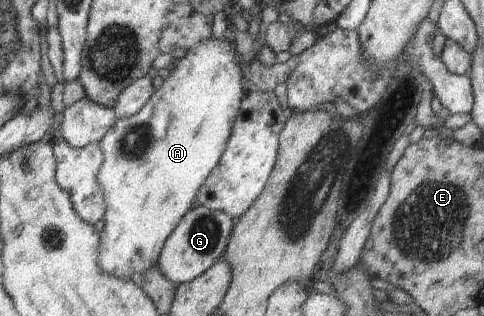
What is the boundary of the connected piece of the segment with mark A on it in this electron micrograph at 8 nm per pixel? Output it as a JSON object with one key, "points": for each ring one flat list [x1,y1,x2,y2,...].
{"points":[[230,32,224,39,210,36,208,40,200,40,179,60,140,112,127,119,117,118,99,142,104,162,98,171,98,184,106,202,104,229,99,232,98,264,102,272,139,282,142,274,157,264,164,242,195,205,200,186,220,162,246,92,234,43]]}

